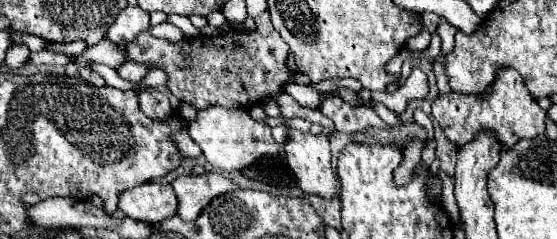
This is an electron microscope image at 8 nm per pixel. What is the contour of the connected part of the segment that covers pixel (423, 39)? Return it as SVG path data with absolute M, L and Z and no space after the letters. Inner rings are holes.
M422 27L420 35L416 35L416 37L412 37L412 39L406 41L406 49L408 51L424 51L428 45L430 45L430 35L428 35L426 27Z

